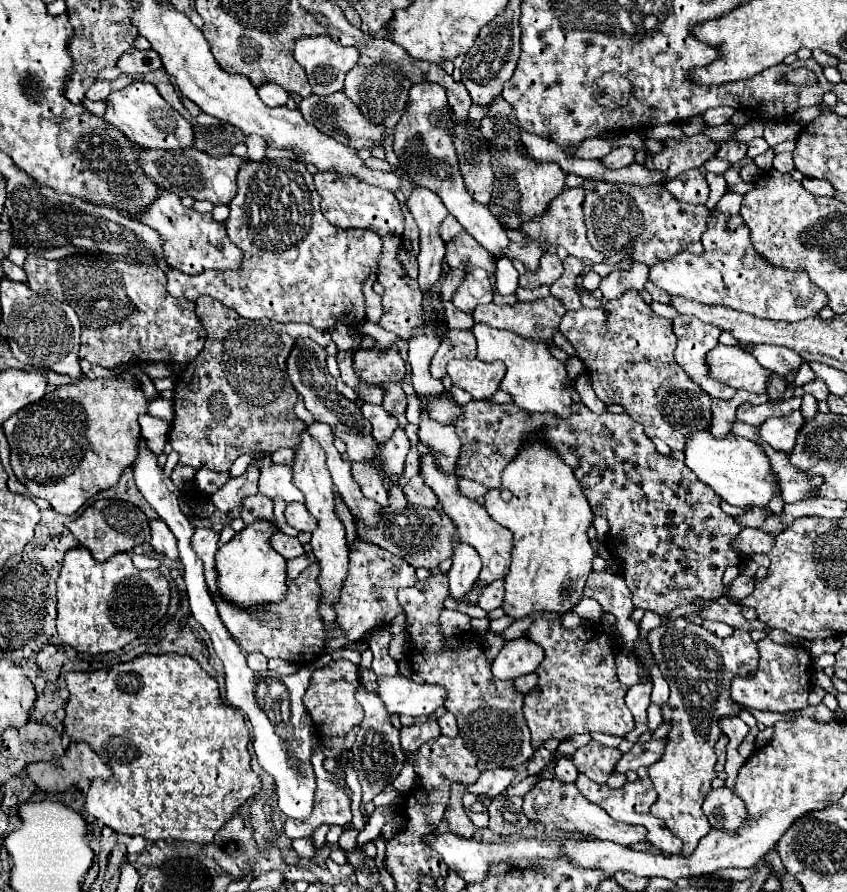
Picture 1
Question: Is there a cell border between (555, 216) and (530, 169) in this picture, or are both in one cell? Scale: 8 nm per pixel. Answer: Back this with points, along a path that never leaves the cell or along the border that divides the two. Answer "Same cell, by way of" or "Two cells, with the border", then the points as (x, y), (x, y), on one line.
Two cells, with the border (521, 231), (522, 225), (525, 222), (541, 217), (548, 210), (549, 204), (561, 192), (564, 192), (566, 187)

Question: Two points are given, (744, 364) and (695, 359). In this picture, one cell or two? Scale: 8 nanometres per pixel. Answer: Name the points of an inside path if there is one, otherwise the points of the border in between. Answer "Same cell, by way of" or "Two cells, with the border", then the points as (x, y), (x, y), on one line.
Two cells, with the border (718, 343), (717, 347), (710, 349), (708, 355), (705, 356), (708, 375), (713, 380), (721, 384), (727, 384), (727, 386), (734, 388), (736, 391)

